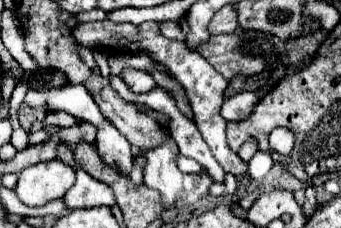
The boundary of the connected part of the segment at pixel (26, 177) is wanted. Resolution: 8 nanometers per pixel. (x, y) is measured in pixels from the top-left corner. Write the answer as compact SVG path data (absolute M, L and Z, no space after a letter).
M63 161L37 163L21 171L17 181L17 195L29 207L43 207L45 203L63 197L75 183L75 171Z

